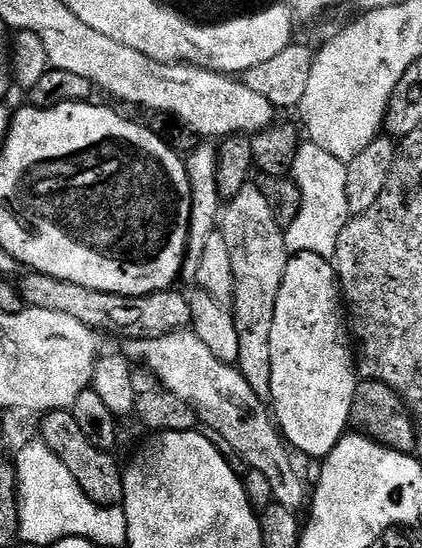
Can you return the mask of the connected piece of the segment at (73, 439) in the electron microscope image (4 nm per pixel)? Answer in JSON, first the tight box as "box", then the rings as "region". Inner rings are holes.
{"box":[40,410,124,507],"region":[[[70,410],[45,413],[41,420],[40,439],[68,466],[68,470],[72,472],[72,477],[76,478],[84,494],[100,507],[121,505],[124,498],[123,469],[120,464],[118,468],[117,462],[112,458],[113,455],[109,451],[102,451],[84,436],[84,432]]]}

